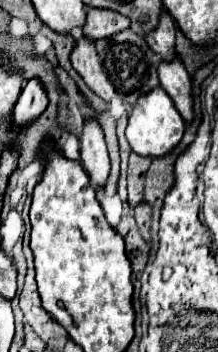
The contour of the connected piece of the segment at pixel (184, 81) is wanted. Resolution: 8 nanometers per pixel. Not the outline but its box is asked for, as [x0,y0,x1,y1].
[158,55,192,121]

